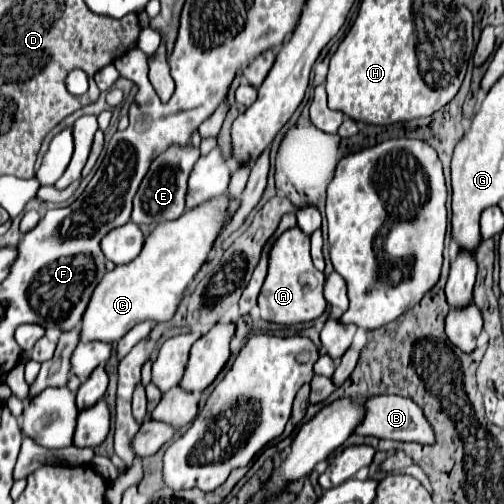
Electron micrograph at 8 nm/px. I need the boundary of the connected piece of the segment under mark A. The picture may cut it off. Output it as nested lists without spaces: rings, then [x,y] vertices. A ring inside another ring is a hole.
[[[300,228],[286,230],[270,250],[268,276],[262,286],[260,298],[258,298],[258,308],[260,308],[262,320],[274,322],[274,324],[284,324],[284,326],[316,320],[318,316],[322,316],[328,310],[328,302],[322,296],[324,280],[326,280],[324,274],[318,272],[312,264],[310,238]]]

